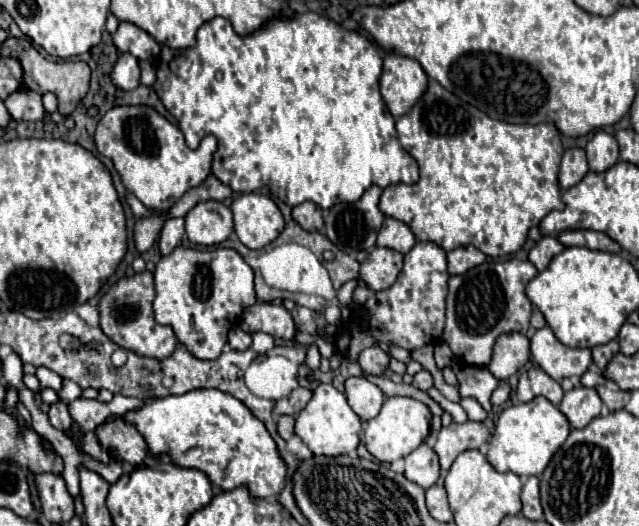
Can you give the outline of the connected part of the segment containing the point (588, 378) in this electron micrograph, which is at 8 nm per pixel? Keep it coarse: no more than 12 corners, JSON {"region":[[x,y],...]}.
{"region":[[587,371],[580,382],[585,387],[595,388],[607,383],[603,373]]}

